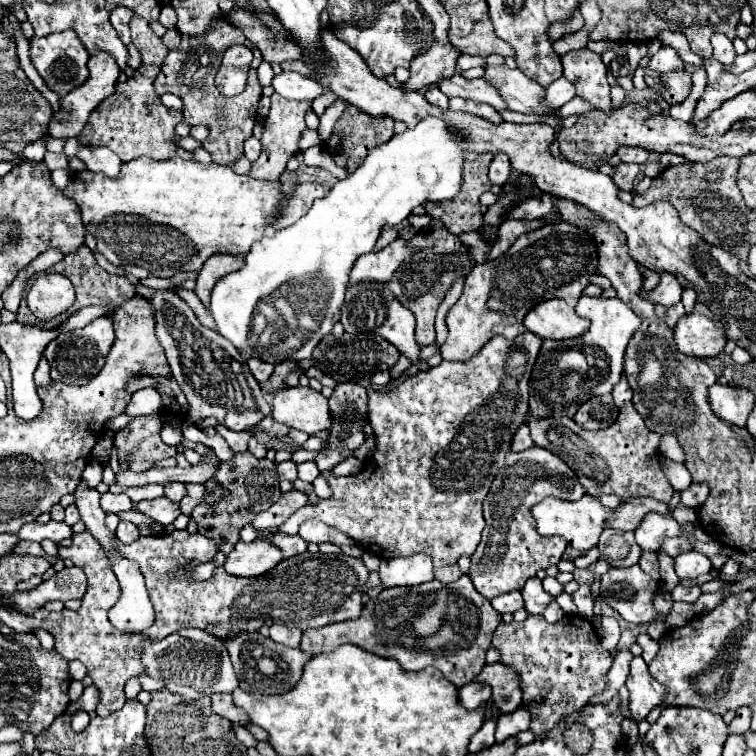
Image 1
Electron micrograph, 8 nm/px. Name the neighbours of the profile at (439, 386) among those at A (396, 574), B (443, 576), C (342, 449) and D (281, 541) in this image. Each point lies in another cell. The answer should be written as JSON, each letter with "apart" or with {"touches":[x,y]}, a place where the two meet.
{"A":{"touches":[411,555]},"B":{"touches":[445,565]},"C":{"touches":[367,404]},"D":{"touches":[287,533]}}

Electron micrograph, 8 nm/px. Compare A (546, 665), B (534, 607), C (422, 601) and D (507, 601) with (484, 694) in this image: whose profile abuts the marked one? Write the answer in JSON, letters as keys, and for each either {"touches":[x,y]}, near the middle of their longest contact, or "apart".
{"A":"apart","B":"apart","C":{"touches":[465,684]},"D":"apart"}

